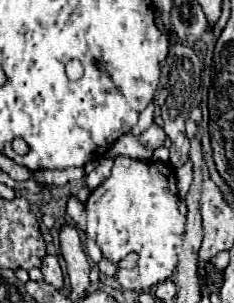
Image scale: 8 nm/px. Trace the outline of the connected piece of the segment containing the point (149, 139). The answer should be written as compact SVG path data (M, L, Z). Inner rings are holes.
M155 123L147 131L143 131L141 137L139 137L139 143L145 145L145 147L149 147L149 149L161 147L163 141L165 141L165 131L163 131L163 127L159 127Z

